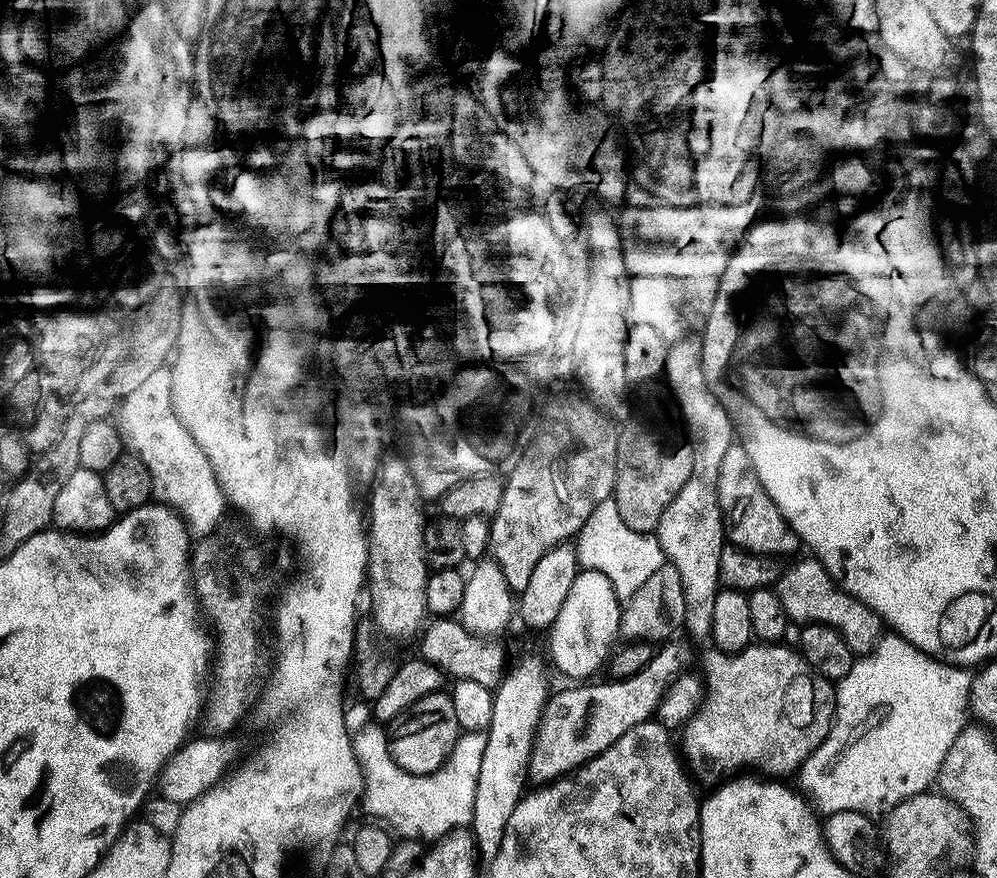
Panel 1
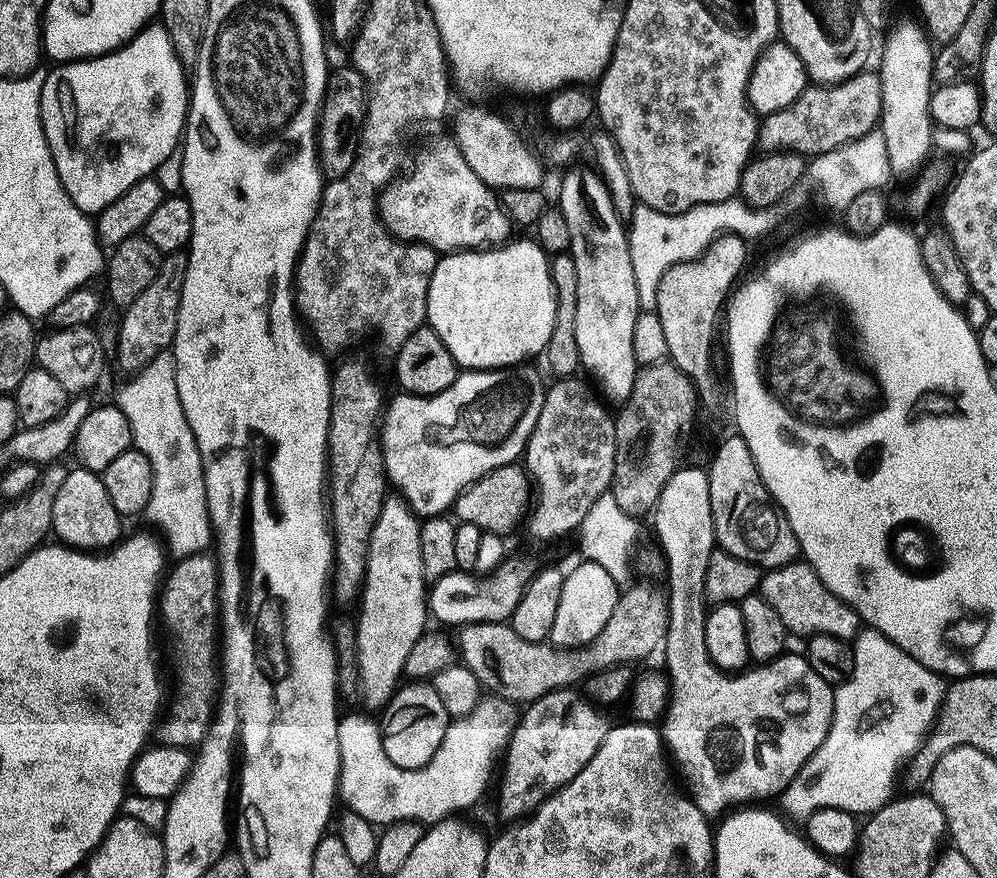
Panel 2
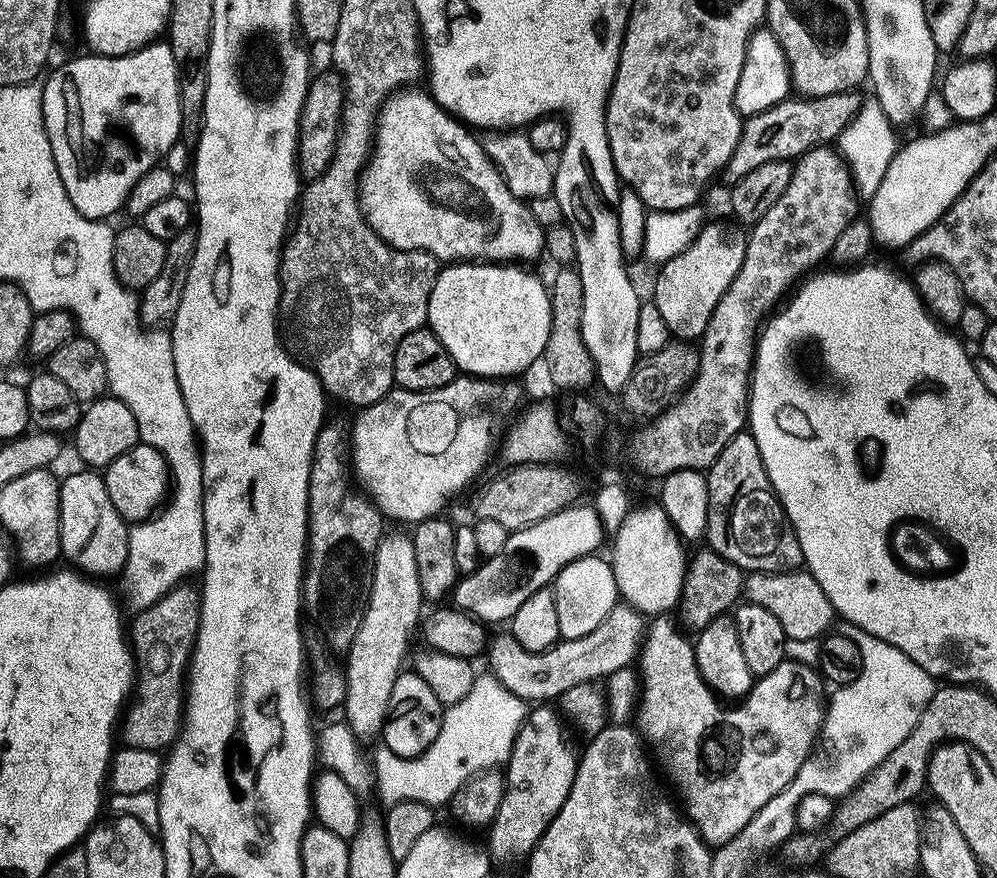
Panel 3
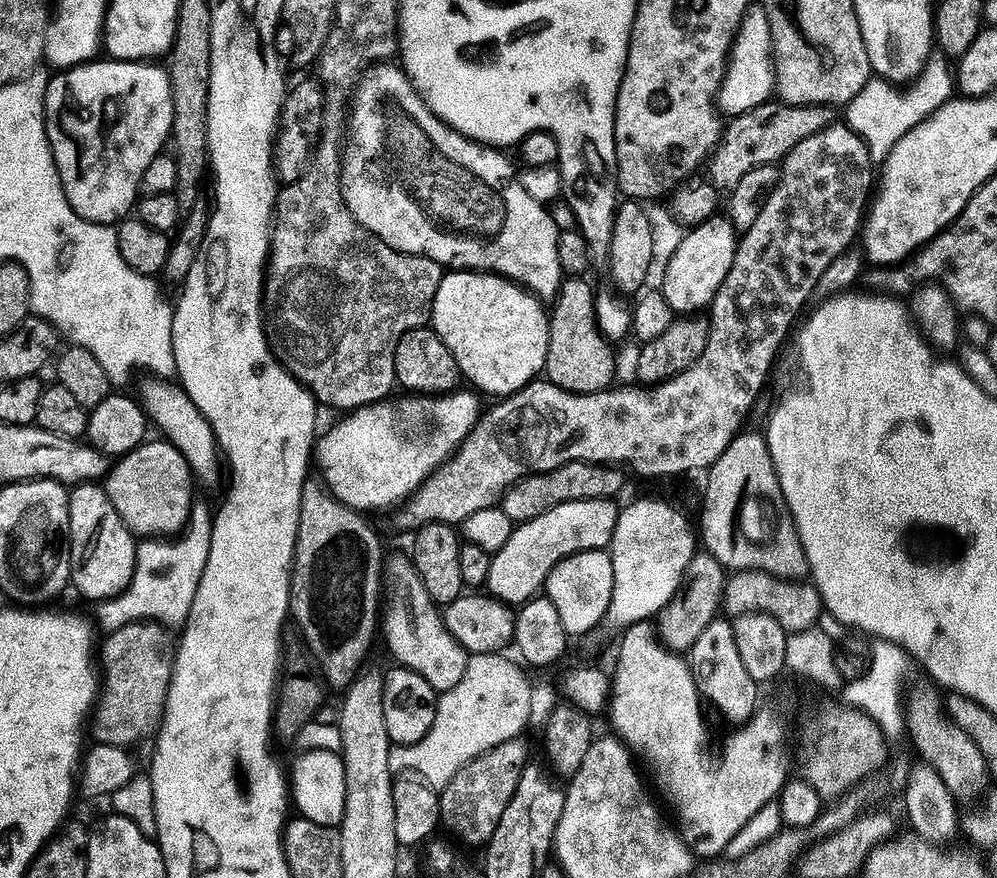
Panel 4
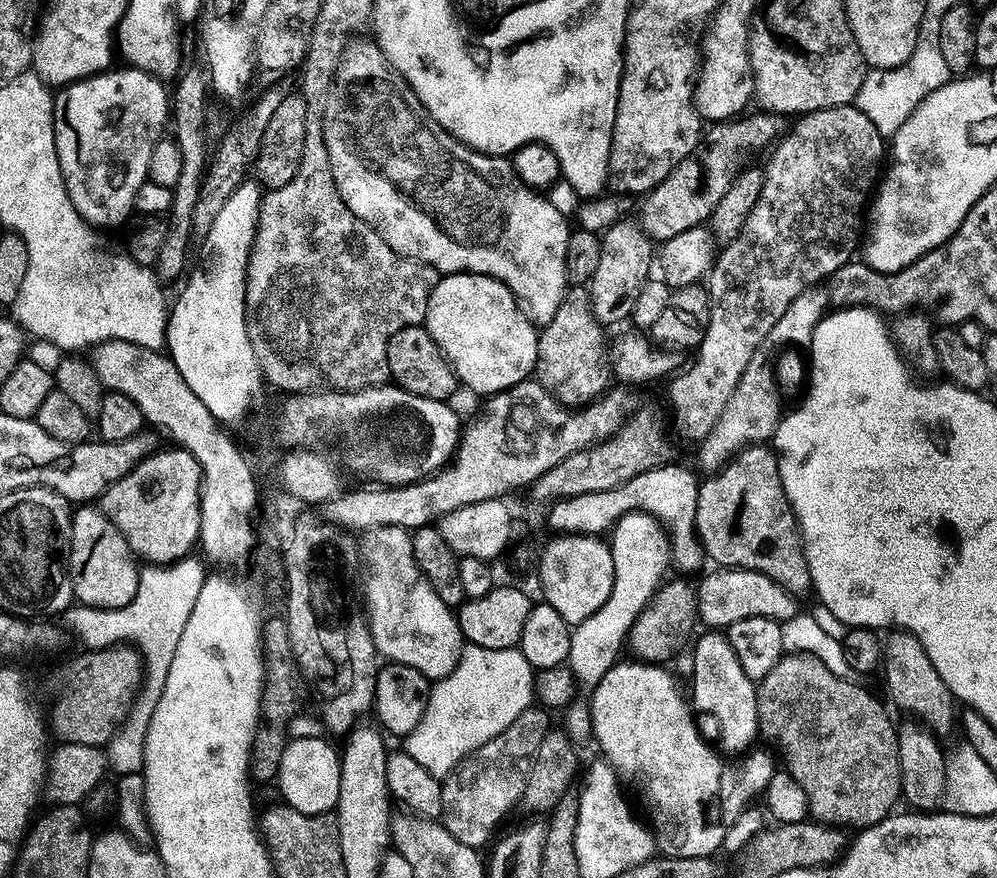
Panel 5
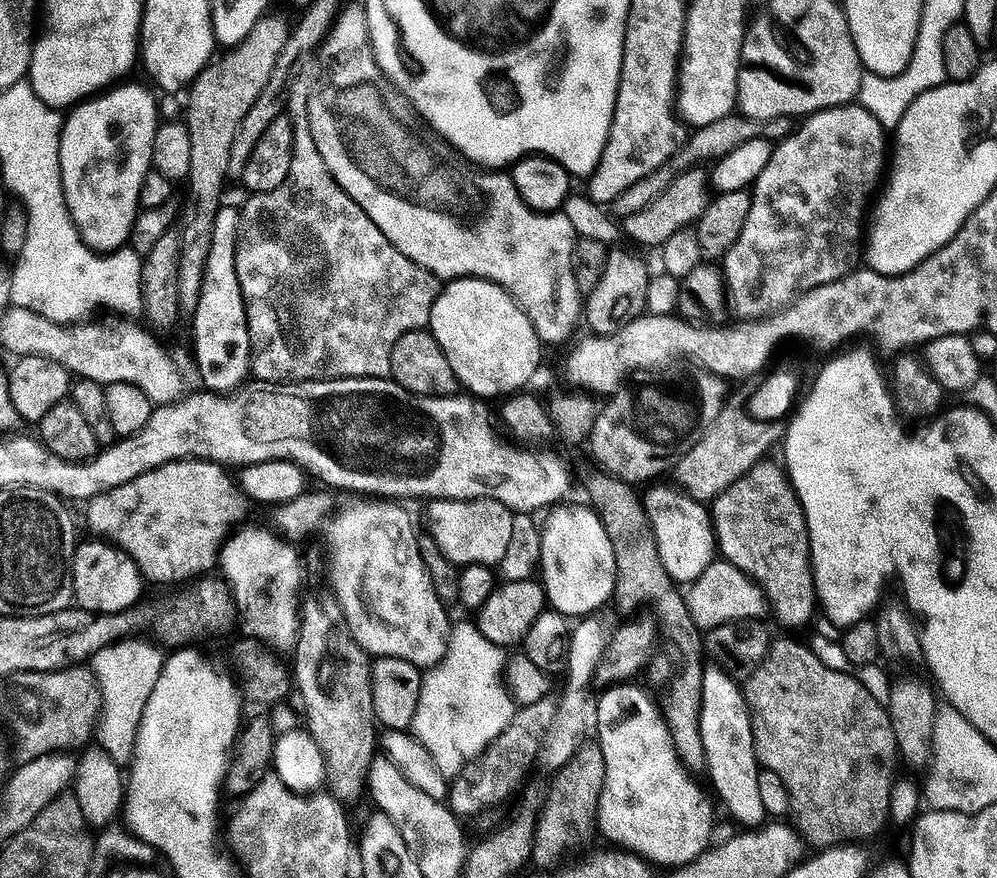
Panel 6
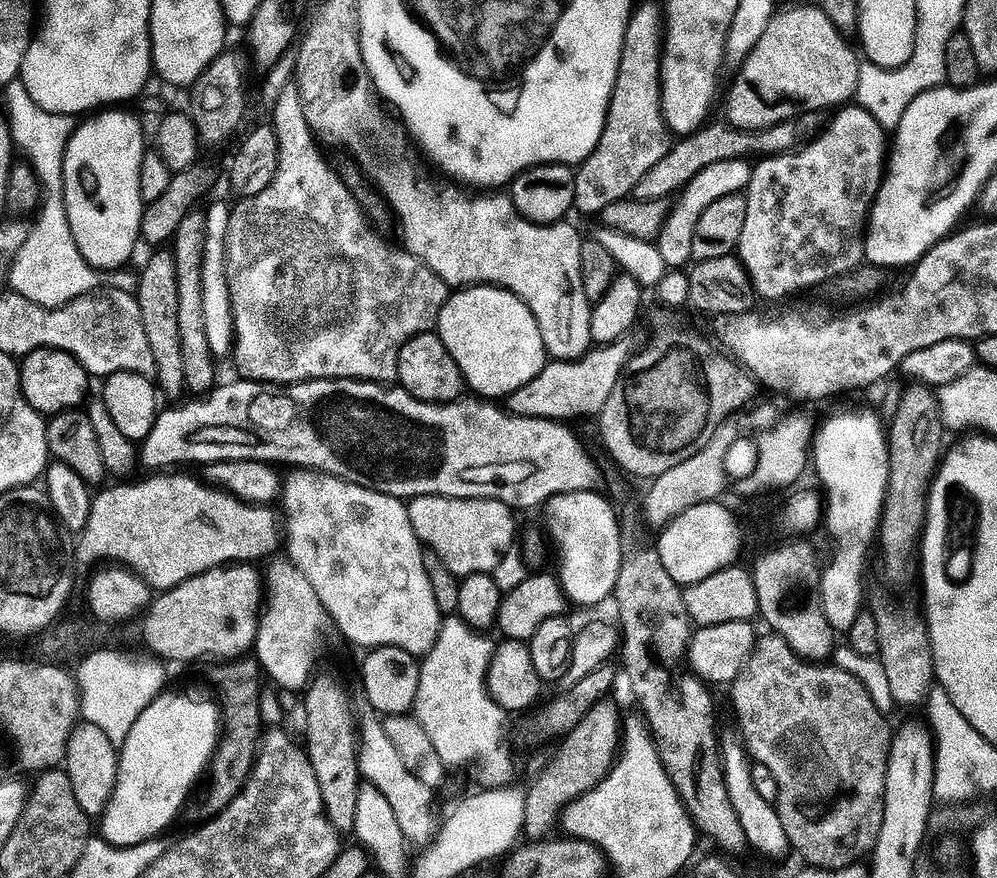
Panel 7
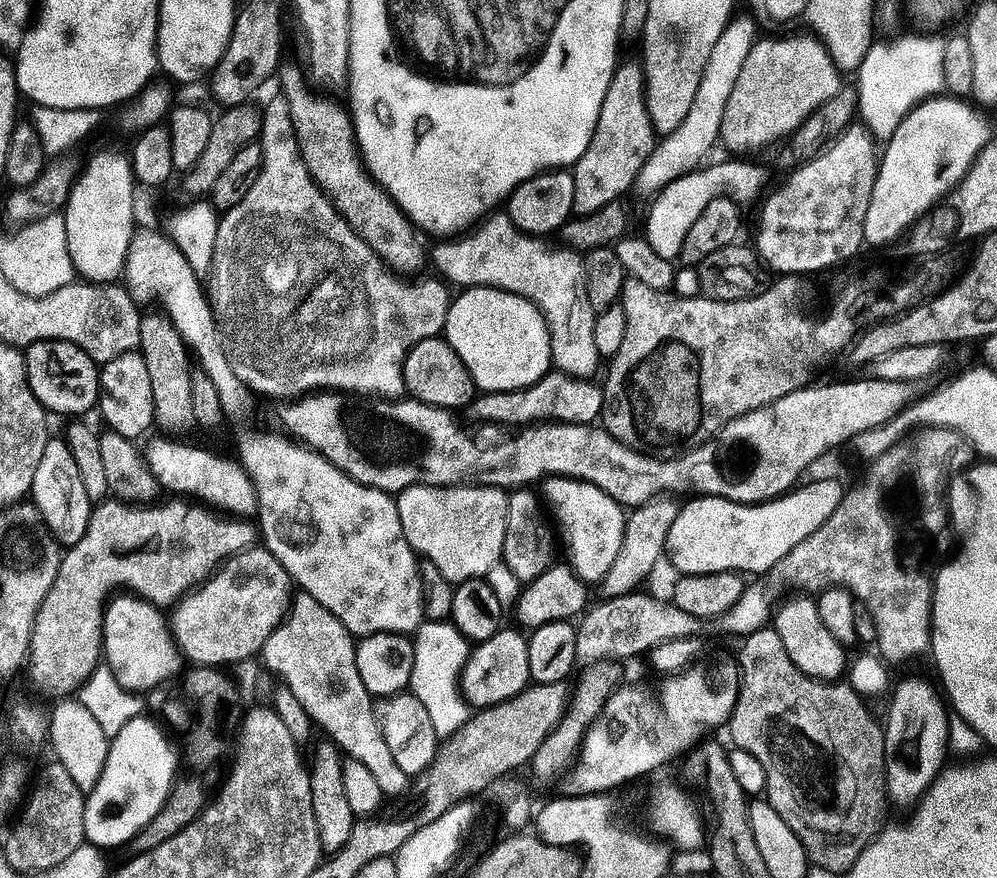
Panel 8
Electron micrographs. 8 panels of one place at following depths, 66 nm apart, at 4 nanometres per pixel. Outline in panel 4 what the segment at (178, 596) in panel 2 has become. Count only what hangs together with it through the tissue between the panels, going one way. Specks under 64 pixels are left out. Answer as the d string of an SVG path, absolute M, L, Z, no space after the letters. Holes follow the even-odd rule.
M155 622L127 624L111 633L107 639L105 644L103 641L98 654L103 672L102 691L94 709L94 740L96 744L132 750L135 744L148 739L151 741L160 731L172 685L178 640L165 625Z

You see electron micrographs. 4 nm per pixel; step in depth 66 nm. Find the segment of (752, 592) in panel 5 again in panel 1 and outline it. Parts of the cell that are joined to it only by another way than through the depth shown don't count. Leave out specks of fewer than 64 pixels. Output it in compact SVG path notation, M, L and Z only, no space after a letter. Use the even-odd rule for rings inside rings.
M815 558L807 559L797 559L795 561L797 564L793 568L785 567L781 571L780 580L776 583L774 589L782 602L783 608L786 609L789 621L799 626L810 624L825 624L826 626L830 626L834 630L838 630L838 634L842 634L842 638L846 638L846 646L850 646L850 650L857 658L870 655L876 649L876 645L880 643L882 635L880 616L874 614L874 610L870 610L870 606L858 602L858 598L854 598L849 592L842 590L833 576L820 565L819 560Z

